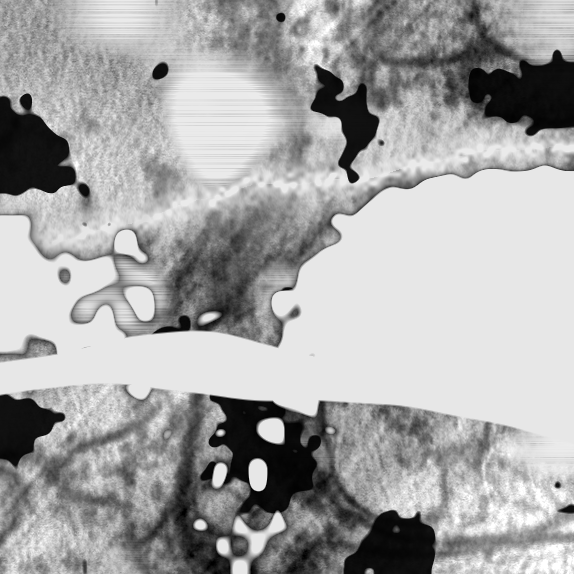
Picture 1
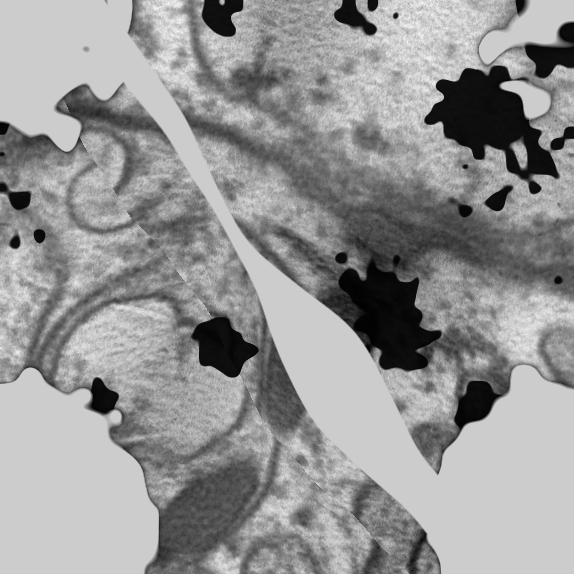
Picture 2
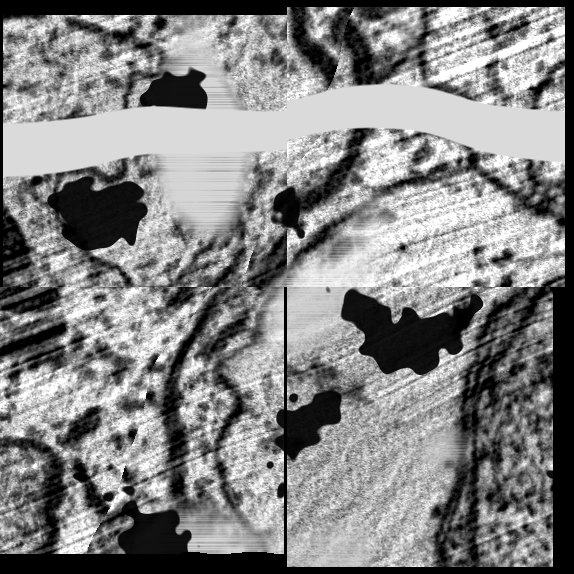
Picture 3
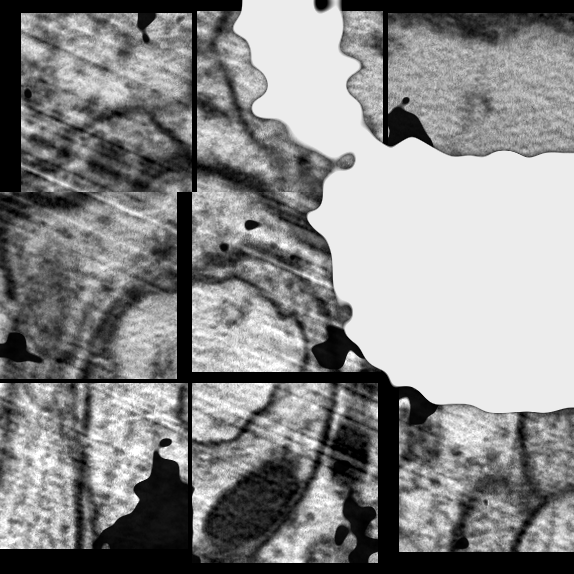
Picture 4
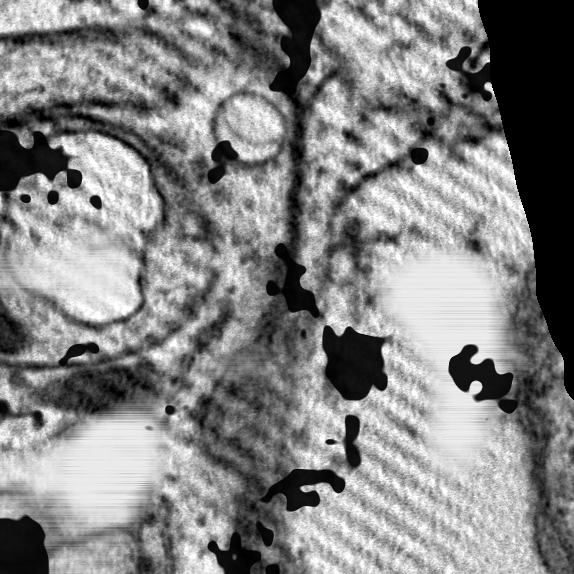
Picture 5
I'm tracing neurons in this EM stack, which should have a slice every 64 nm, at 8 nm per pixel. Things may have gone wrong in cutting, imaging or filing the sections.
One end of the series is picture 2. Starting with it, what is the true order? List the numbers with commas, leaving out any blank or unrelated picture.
2, 5, 1, 4, 3

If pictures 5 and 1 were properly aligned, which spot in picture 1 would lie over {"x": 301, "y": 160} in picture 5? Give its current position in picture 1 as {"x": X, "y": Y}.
{"x": 179, "y": 464}

